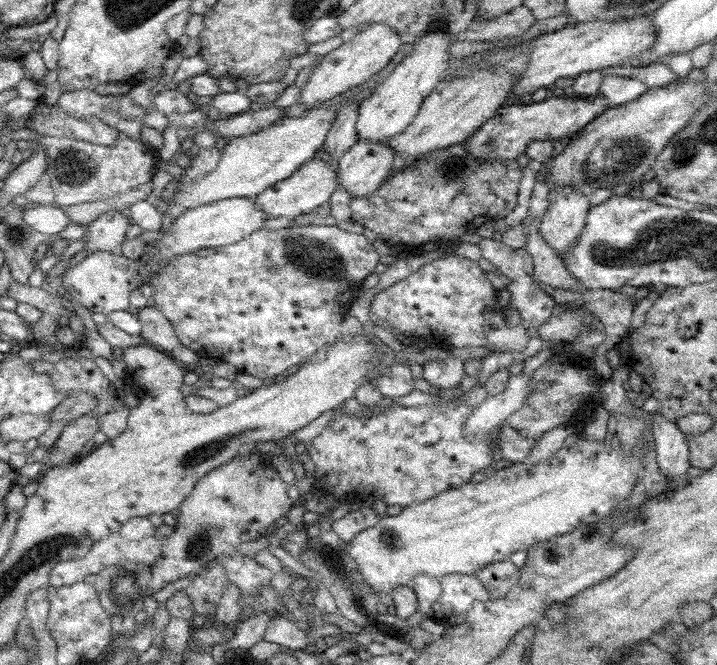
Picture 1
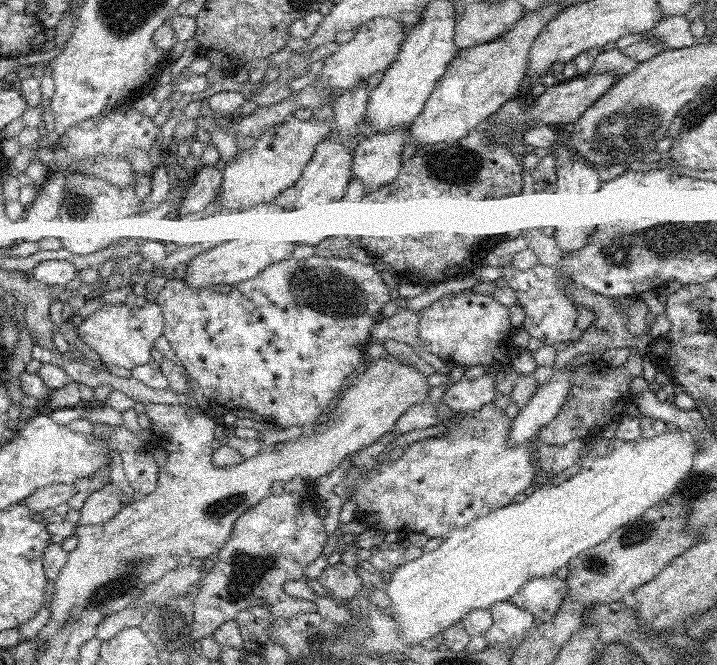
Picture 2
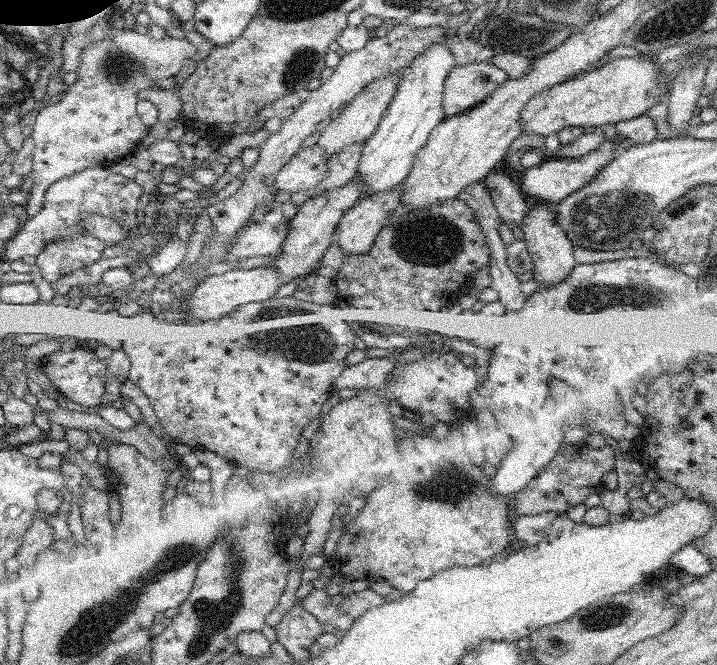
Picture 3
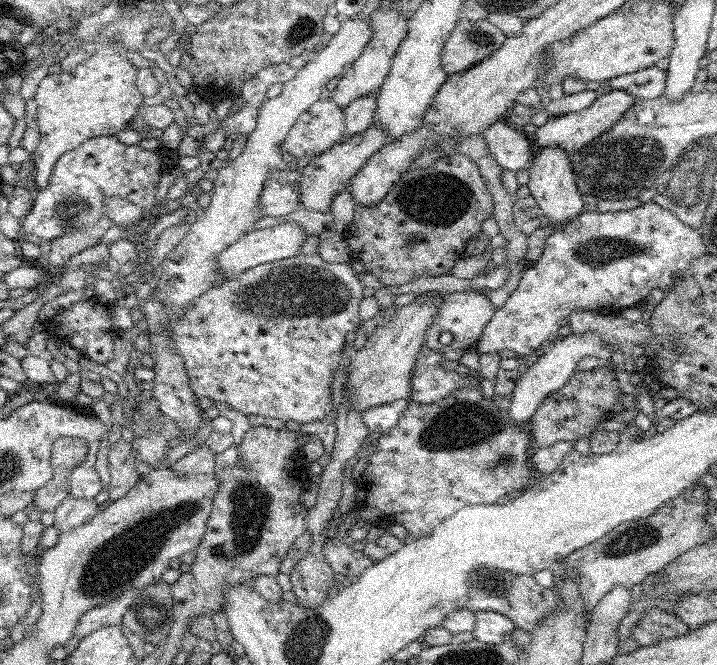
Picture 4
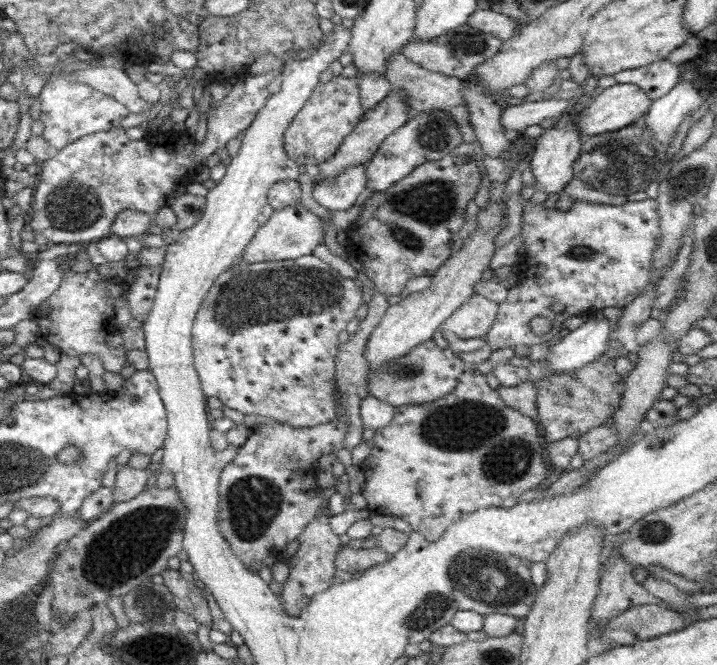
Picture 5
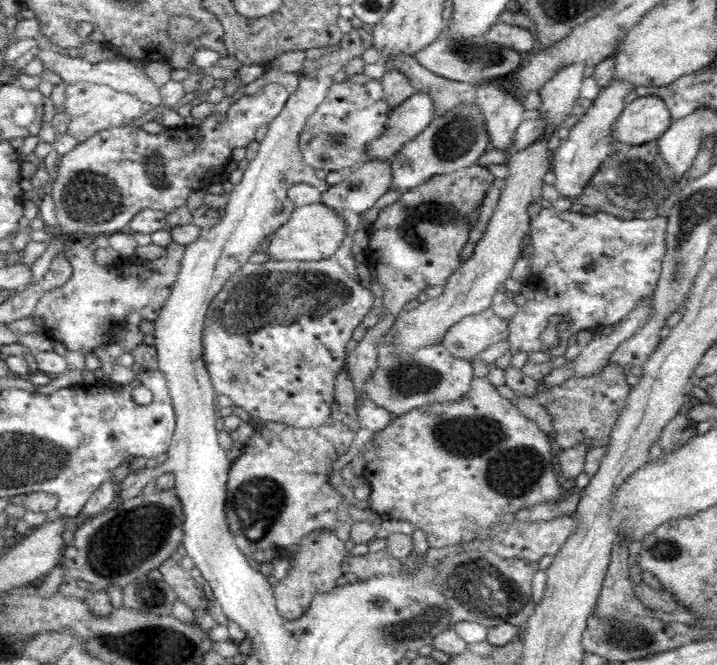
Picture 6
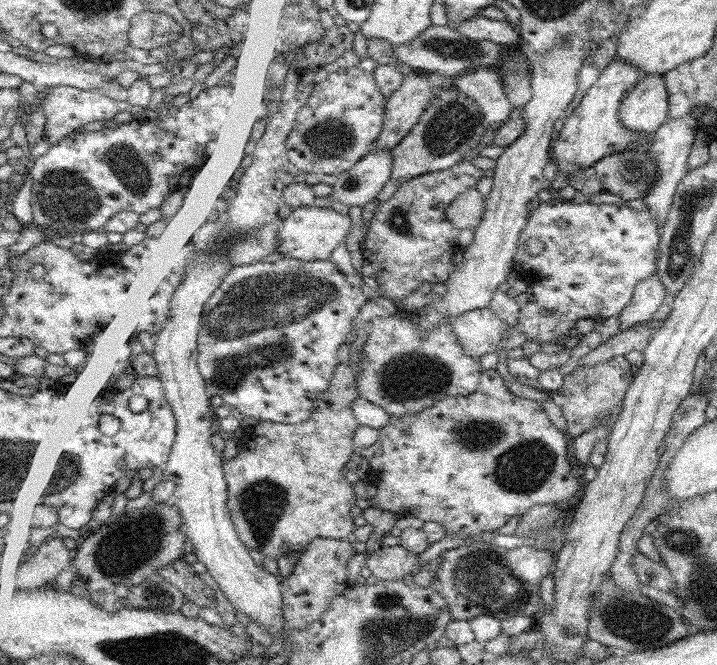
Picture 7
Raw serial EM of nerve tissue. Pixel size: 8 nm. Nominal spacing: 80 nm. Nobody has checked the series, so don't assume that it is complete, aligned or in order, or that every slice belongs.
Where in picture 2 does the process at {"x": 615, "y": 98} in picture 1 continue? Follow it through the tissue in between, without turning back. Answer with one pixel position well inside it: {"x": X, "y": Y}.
{"x": 632, "y": 8}

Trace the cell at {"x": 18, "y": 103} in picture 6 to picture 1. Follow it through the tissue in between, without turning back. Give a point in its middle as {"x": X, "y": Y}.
{"x": 0, "y": 75}

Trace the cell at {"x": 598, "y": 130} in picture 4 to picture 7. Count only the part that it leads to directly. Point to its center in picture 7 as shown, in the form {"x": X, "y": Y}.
{"x": 644, "y": 110}

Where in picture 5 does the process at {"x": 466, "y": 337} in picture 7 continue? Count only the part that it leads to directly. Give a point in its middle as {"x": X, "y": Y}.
{"x": 475, "y": 320}

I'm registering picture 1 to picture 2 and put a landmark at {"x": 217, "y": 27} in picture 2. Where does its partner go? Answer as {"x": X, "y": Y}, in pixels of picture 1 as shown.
{"x": 223, "y": 29}

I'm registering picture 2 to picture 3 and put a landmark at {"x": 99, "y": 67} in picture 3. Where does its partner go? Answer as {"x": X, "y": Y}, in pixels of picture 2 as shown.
{"x": 109, "y": 6}

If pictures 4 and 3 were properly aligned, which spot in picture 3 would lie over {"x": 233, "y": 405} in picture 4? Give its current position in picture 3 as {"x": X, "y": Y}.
{"x": 213, "y": 452}

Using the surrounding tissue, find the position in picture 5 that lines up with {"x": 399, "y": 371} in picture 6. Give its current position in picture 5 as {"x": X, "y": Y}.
{"x": 390, "y": 364}

